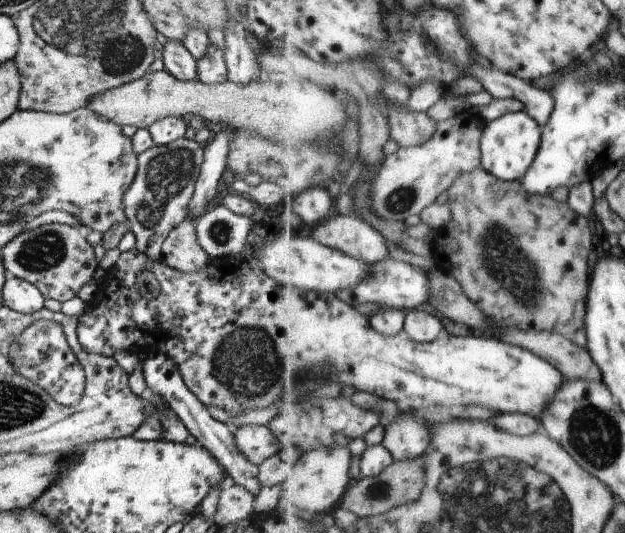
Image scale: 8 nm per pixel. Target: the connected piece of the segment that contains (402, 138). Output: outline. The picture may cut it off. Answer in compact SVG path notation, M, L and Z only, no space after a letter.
M394 104L390 107L391 138L400 147L423 145L428 142L438 130L439 121L428 113L406 112Z

